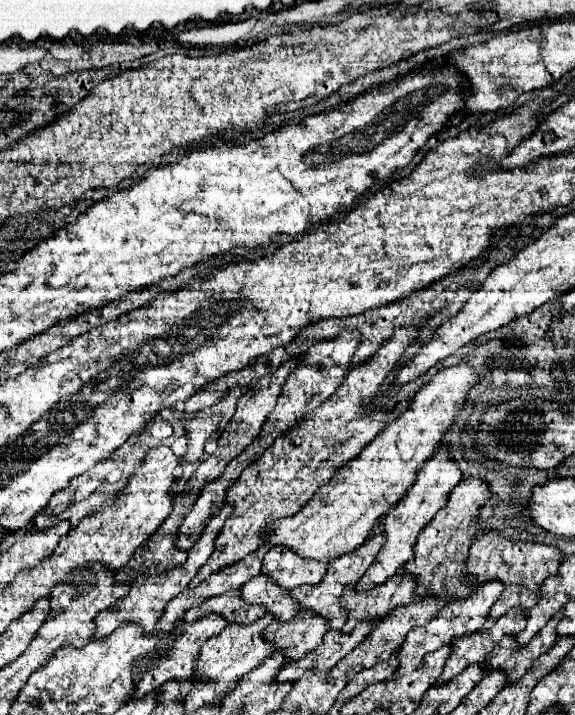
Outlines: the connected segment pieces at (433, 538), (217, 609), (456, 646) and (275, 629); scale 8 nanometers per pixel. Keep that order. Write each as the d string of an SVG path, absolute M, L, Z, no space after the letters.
M468 477L462 479L454 489L452 495L446 503L446 507L442 511L436 513L436 517L424 527L424 531L418 537L416 543L416 557L412 563L406 563L404 567L400 567L400 571L396 571L396 575L412 575L418 589L414 591L414 601L420 601L422 597L430 595L430 597L438 597L444 599L446 603L452 603L456 599L462 599L462 595L466 591L472 591L468 587L468 583L462 583L460 575L464 569L464 563L468 559L468 549L472 545L472 537L476 533L476 529L472 527L476 523L476 515L480 511L480 507L484 507L486 499L490 497L488 493L488 485L484 485L480 479L476 477Z
M240 589L228 591L228 595L220 595L216 599L208 599L208 603L202 603L198 609L188 609L184 615L184 623L198 621L206 617L206 613L218 613L228 623L238 623L238 625L250 625L264 617L264 611L260 611L258 607L248 607L248 603L240 603L236 595L240 595Z
M476 633L464 639L454 639L452 641L452 653L442 669L442 675L436 679L436 685L448 683L452 677L456 677L462 669L466 669L472 663L484 661L484 655L492 651L494 643L488 637L488 633Z
M300 613L288 623L272 621L262 629L262 637L270 641L278 651L284 651L286 663L298 661L314 651L326 633L326 623L318 615Z

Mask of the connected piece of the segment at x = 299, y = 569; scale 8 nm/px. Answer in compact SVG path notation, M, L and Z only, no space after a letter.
M272 547L262 559L262 573L276 585L292 591L298 585L316 585L322 581L328 563L312 563L284 551L284 547Z

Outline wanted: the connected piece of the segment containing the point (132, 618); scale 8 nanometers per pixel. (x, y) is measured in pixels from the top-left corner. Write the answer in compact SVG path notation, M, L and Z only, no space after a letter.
M222 507L220 515L216 515L216 517L210 519L210 523L208 523L206 529L202 531L200 539L194 543L192 551L188 551L188 559L186 559L184 567L178 567L176 571L168 571L168 575L156 575L156 579L136 579L136 583L132 583L132 589L130 589L130 593L128 593L124 599L120 599L114 607L110 607L110 609L102 611L100 615L96 615L96 619L94 619L96 627L94 627L92 639L94 639L94 641L96 641L96 639L102 639L102 637L110 635L114 629L118 629L118 627L124 625L124 623L138 623L144 633L152 631L152 627L156 625L156 619L162 615L162 609L166 607L168 599L174 599L178 593L182 593L182 591L188 587L188 583L194 579L194 575L198 573L198 569L200 569L200 567L208 561L208 557L212 555L212 551L214 551L214 539L216 539L216 535L218 535L218 531L220 531L224 519L228 517L228 511L230 511L230 507Z

